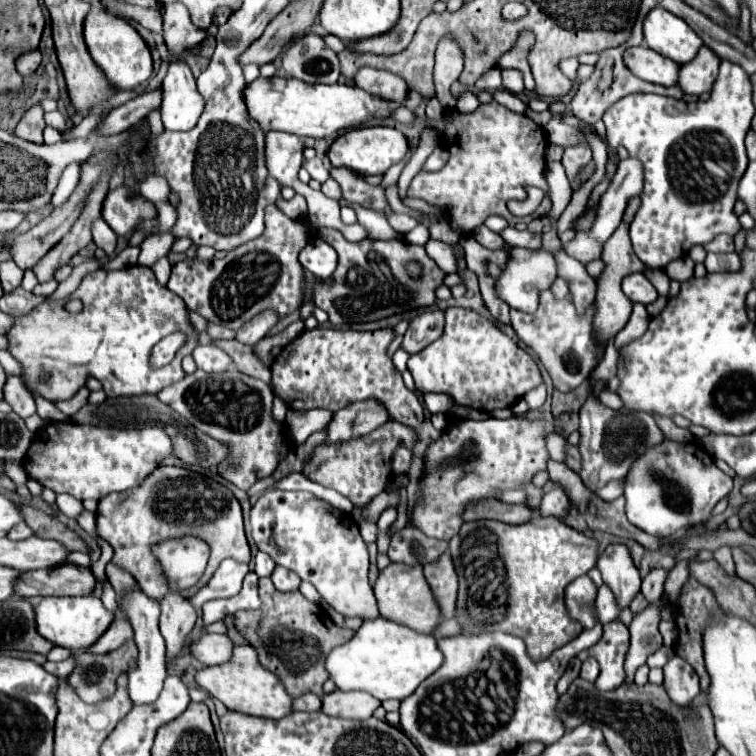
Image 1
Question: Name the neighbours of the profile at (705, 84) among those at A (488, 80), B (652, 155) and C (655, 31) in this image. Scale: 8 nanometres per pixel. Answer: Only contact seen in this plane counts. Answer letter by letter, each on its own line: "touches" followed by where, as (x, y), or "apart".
A: apart
B: touches (716, 77)
C: touches (693, 58)

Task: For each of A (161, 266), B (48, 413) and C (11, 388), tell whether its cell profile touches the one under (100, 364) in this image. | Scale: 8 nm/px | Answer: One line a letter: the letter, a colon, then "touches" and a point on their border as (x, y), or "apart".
A: touches (158, 282)
B: touches (43, 397)
C: touches (25, 386)

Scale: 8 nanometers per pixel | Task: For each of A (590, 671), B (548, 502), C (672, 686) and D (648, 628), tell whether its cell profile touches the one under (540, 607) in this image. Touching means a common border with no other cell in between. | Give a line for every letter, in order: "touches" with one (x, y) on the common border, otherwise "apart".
A: apart
B: touches (550, 515)
C: apart
D: apart

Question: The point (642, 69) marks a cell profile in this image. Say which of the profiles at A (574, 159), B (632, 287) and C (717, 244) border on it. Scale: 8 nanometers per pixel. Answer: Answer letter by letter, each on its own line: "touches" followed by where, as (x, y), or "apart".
A: apart
B: apart
C: apart

